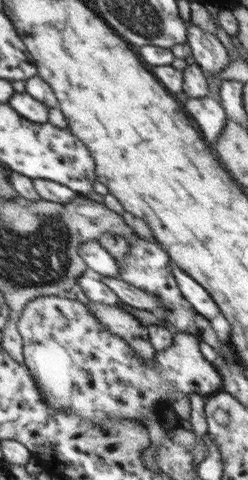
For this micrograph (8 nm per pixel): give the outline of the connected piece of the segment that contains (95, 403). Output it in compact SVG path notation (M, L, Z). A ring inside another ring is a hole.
M40 296L30 300L21 311L19 317L18 331L23 339L23 354L24 362L28 366L38 389L42 392L43 398L54 406L54 409L64 410L65 412L72 412L77 416L83 417L85 420L91 421L93 424L98 424L100 427L108 420L115 420L118 418L126 418L144 424L146 427L146 417L151 417L158 420L160 409L162 407L170 406L169 397L173 391L192 394L199 393L200 395L209 396L213 393L221 391L222 375L216 369L215 363L208 362L202 352L200 352L199 339L197 336L190 335L189 333L177 332L174 336L172 345L164 351L157 351L155 361L145 363L143 359L121 338L113 333L110 333L88 310L87 307L78 300L65 298L64 296Z

